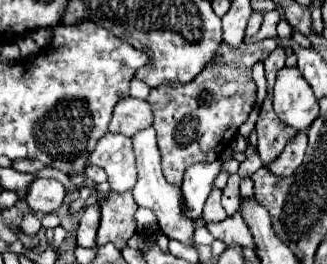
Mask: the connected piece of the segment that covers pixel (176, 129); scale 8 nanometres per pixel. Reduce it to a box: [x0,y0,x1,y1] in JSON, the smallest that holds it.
[149,39,277,183]

